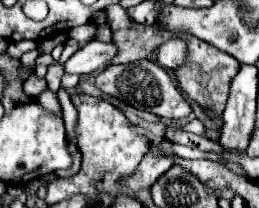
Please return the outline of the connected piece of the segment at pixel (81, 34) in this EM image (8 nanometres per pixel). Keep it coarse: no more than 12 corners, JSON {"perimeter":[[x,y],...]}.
{"perimeter":[[94,23],[72,29],[68,35],[78,43],[96,37]]}

